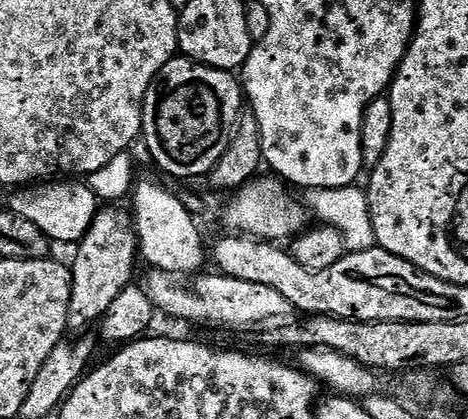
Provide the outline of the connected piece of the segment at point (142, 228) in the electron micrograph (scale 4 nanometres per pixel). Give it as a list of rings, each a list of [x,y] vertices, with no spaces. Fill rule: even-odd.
[[[141,180],[134,186],[131,200],[135,207],[132,226],[136,235],[136,246],[140,258],[145,259],[150,268],[163,273],[190,276],[200,272],[207,261],[206,248],[193,221],[194,216],[184,207],[182,198],[165,188]],[[203,265],[203,266],[202,266]]]

